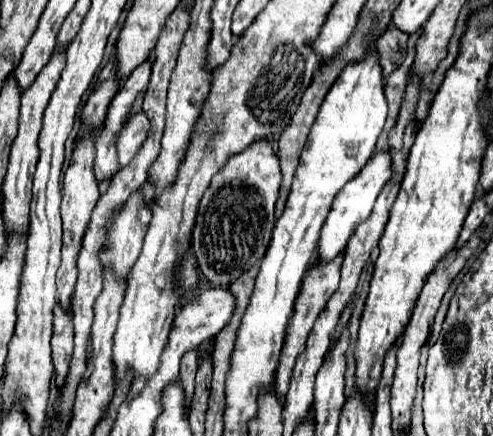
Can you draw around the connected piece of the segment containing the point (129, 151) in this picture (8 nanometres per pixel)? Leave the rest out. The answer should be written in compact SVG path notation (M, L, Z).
M144 111L136 113L134 117L130 117L130 121L120 131L120 139L118 139L118 161L120 161L120 167L128 165L134 159L138 149L144 145L148 133L150 133L150 121L144 115Z

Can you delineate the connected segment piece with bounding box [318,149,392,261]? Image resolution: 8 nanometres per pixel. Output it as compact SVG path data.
M376 151L372 155L372 159L362 167L360 173L356 173L346 185L344 189L340 189L340 193L336 195L336 201L332 205L332 211L328 215L328 221L324 223L320 241L318 241L318 259L326 261L336 257L348 243L350 235L354 233L356 225L360 225L362 221L366 221L370 217L372 205L378 197L378 193L384 189L384 185L388 183L388 179L392 177L392 153L386 151Z

